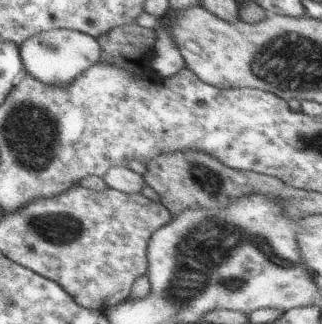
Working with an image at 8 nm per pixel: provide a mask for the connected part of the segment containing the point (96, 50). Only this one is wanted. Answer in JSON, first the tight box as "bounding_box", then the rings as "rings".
{"bounding_box":[20,28,102,88],"rings":[[[68,28],[39,33],[23,41],[20,47],[24,70],[34,79],[49,86],[68,88],[82,73],[98,63],[102,57],[102,45],[90,34]]]}

